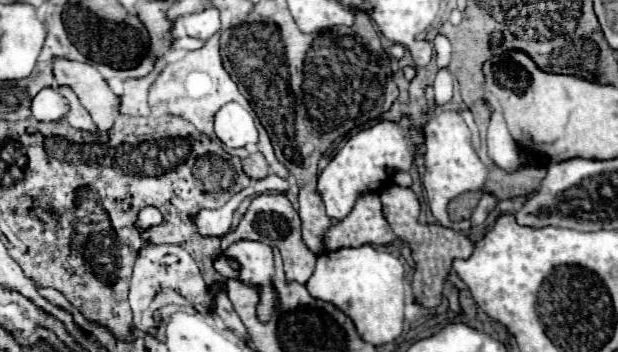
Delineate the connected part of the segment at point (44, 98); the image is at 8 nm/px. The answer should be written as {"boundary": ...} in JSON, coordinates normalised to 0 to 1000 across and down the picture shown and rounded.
{"boundary":[[[71,253],[65,259],[55,281],[52,281],[52,332],[61,338],[61,344],[74,344],[74,349],[87,349],[87,344],[97,344],[113,298],[110,298],[110,281],[100,276],[91,253]]]}

